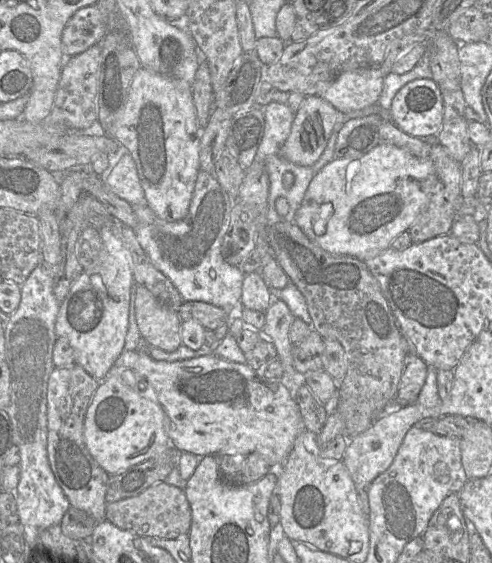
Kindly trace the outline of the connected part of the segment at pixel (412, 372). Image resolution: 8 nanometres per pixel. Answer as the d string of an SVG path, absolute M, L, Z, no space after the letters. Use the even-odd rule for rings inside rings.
M408 354L401 376L396 399L403 406L416 403L425 383L428 364L416 354Z

